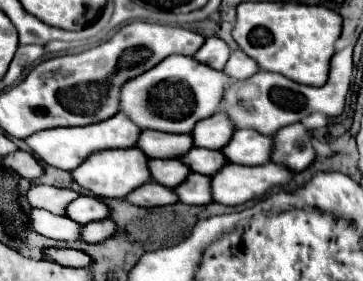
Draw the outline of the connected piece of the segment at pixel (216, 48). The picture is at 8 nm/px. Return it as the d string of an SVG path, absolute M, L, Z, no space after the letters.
M211 37L203 43L199 53L195 53L195 61L203 61L203 65L211 65L211 69L223 69L225 61L229 59L229 47L225 41Z

